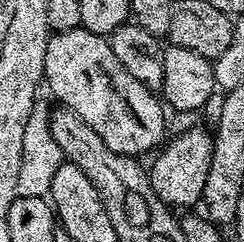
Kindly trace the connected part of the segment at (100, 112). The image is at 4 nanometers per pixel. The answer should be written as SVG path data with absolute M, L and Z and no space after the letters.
M83 28L53 33L46 48L44 82L52 89L55 101L90 124L102 136L106 148L114 152L141 156L147 150L155 151L165 141L165 107L161 99L122 68L111 41L103 34Z

